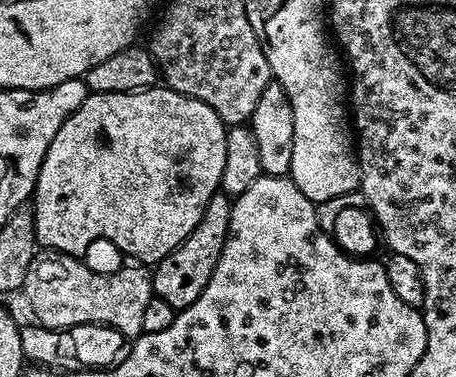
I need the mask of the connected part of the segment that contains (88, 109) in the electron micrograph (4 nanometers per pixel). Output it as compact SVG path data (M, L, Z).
M155 85L146 88L145 91L129 91L128 93L90 93L85 101L73 111L60 125L60 133L52 137L52 145L48 145L48 153L40 165L38 180L34 186L32 202L34 216L36 217L36 237L39 248L47 251L58 251L62 255L75 257L85 256L85 251L93 245L97 239L107 239L118 251L131 255L131 260L142 265L159 263L196 225L200 225L200 217L204 217L204 209L208 209L208 201L212 201L214 195L219 194L222 186L222 174L224 173L224 149L226 148L227 124L204 101L182 95L179 91L172 91L165 85Z

